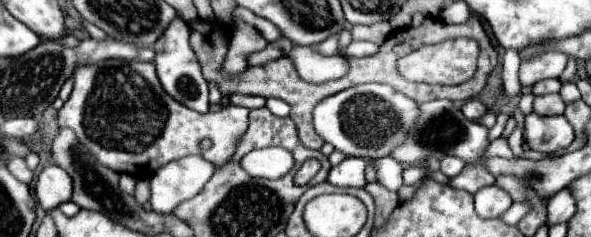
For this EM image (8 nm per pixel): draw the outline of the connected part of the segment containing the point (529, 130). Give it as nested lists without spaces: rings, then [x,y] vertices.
[[[526,115],[524,137],[530,149],[542,153],[554,153],[568,147],[574,141],[572,125],[564,115]]]

